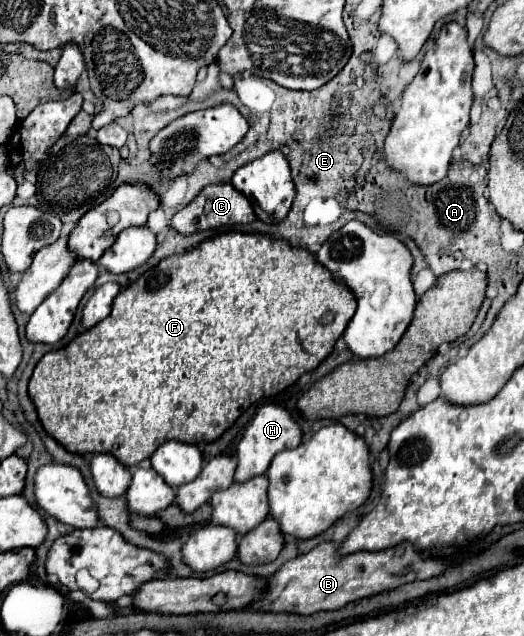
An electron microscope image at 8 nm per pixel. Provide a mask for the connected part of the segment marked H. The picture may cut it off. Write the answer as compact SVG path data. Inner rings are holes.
M278 405L260 407L260 411L252 419L252 423L246 427L246 431L238 443L238 449L236 449L238 467L234 473L234 481L242 483L242 481L248 481L256 475L264 475L276 453L280 453L284 449L294 449L300 445L300 441L302 441L302 431L294 423L294 419L290 417L290 413L286 409L282 409Z

